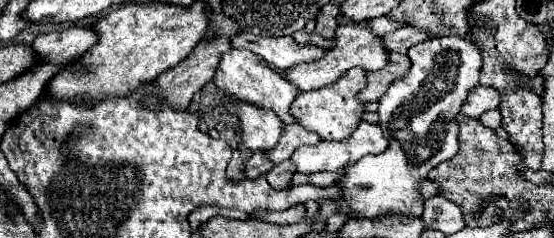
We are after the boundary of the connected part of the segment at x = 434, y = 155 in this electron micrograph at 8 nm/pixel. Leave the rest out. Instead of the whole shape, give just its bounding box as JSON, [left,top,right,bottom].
[315,35,479,221]

